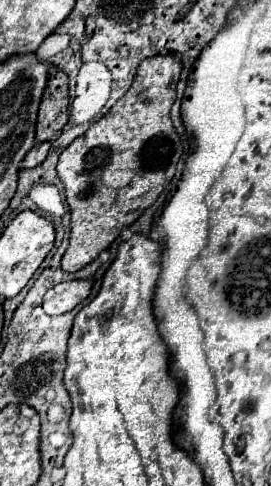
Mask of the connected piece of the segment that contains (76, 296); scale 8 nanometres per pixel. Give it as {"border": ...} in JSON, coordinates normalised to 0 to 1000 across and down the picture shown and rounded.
{"border":[[[258,576],[258,580],[207,584],[162,609],[155,634],[185,650],[236,646],[236,642],[266,638],[273,630],[288,630],[332,605],[332,597],[339,597],[332,576]]]}

